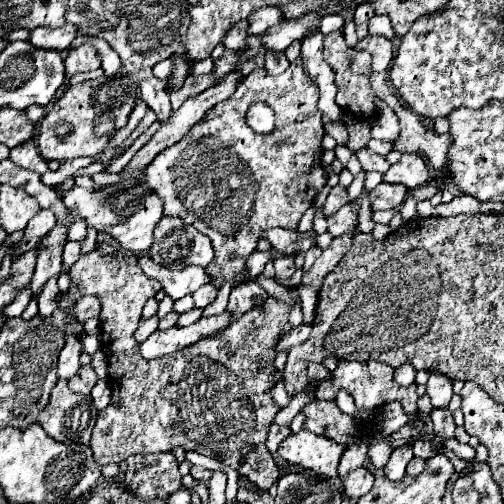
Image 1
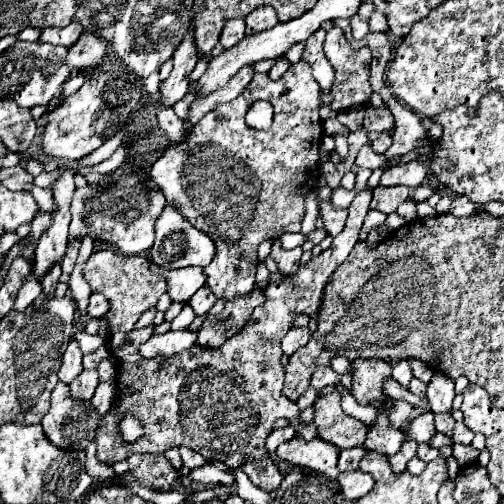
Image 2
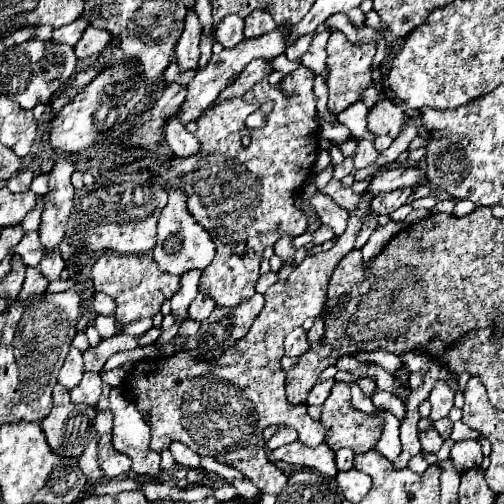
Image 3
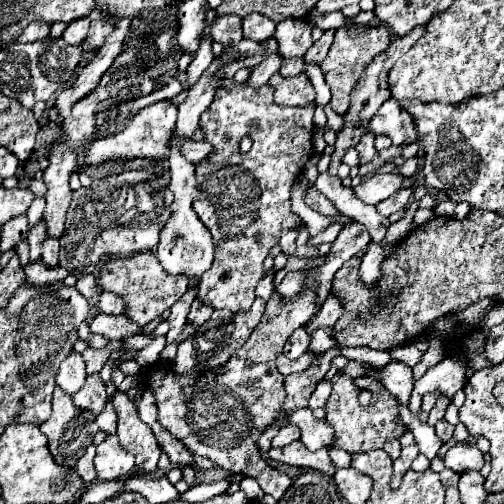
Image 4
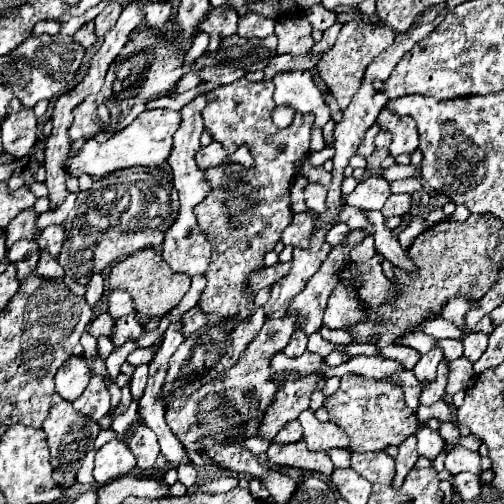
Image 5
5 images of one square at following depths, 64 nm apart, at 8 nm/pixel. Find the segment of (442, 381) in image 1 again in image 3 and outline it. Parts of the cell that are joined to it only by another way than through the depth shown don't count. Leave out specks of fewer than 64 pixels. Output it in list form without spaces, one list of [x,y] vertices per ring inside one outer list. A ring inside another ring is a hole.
[[[438,382],[434,390],[430,392],[430,402],[432,402],[432,412],[430,412],[430,422],[434,424],[436,420],[448,416],[450,408],[454,406],[454,392],[444,384]]]

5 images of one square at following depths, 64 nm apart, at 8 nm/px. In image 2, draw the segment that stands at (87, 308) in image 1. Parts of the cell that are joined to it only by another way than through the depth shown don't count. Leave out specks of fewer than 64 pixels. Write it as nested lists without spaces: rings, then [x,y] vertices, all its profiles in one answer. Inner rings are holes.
[[[92,294],[90,296],[90,304],[88,304],[88,314],[92,316],[92,318],[102,318],[102,316],[106,316],[108,314],[108,300],[104,298],[104,296],[100,296],[100,294]]]

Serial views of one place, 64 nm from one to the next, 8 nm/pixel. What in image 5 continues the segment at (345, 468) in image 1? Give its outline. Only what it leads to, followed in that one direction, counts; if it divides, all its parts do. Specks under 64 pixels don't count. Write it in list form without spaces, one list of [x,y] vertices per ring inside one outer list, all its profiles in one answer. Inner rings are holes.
[[[330,450],[328,456],[332,458],[332,464],[336,468],[346,468],[350,466],[350,454],[348,452],[342,452],[342,450]]]

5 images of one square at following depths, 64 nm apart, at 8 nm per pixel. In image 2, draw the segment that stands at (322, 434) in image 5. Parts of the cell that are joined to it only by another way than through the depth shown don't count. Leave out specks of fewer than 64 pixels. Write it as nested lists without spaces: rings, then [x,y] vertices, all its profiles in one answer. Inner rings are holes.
[[[366,188],[358,192],[348,208],[350,214],[346,226],[334,238],[332,246],[310,264],[302,264],[286,282],[270,282],[264,290],[266,302],[256,308],[252,320],[244,326],[244,332],[228,340],[224,348],[216,348],[216,352],[204,352],[204,348],[192,346],[168,358],[142,358],[136,346],[126,344],[126,336],[140,318],[140,272],[150,272],[150,260],[146,256],[124,256],[108,250],[92,254],[84,266],[84,278],[92,292],[100,292],[110,300],[110,312],[106,316],[110,320],[108,344],[114,348],[112,354],[118,360],[118,400],[116,406],[104,414],[104,424],[96,434],[98,458],[104,464],[112,464],[126,460],[132,452],[164,454],[168,448],[186,446],[200,452],[204,458],[220,460],[230,468],[246,472],[252,484],[266,492],[278,490],[284,476],[274,466],[266,450],[266,438],[274,422],[278,418],[286,418],[300,438],[308,442],[318,438],[316,424],[304,426],[300,422],[300,408],[282,393],[286,370],[280,362],[280,340],[294,326],[298,314],[314,316],[318,312],[328,278],[358,242],[358,232],[370,210],[370,200],[372,190]],[[124,412],[132,412],[144,424],[146,434],[136,444],[120,444],[118,422]]]

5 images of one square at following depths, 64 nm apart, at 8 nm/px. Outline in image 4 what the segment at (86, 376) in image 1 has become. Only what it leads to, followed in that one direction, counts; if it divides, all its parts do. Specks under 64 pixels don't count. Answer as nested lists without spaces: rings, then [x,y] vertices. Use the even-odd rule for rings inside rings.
[[[92,374],[86,378],[86,384],[84,388],[72,396],[74,400],[74,406],[76,408],[82,408],[82,410],[90,410],[94,416],[98,416],[104,406],[106,406],[106,400],[108,400],[108,394],[106,394],[106,386],[102,382],[102,378],[98,374]]]

